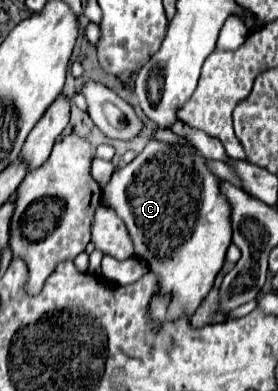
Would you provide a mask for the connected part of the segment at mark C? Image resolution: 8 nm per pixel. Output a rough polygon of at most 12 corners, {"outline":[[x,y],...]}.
{"outline":[[151,140],[103,200],[159,276],[147,318],[193,316],[231,244],[195,148]]}

